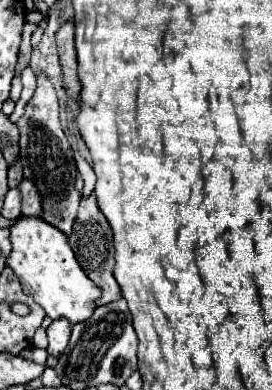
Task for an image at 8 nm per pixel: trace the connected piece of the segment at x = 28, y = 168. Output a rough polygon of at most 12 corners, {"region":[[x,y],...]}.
{"region":[[45,76],[17,122],[39,218],[65,236],[77,216],[73,150]]}

